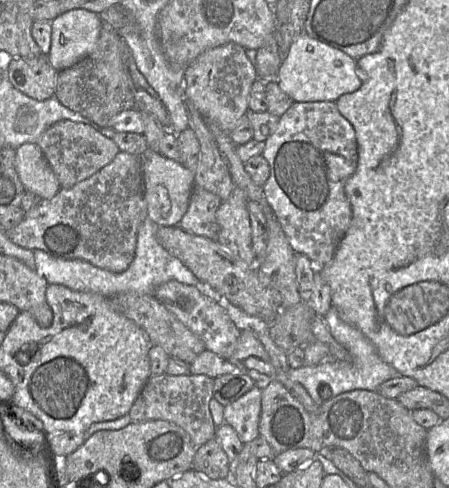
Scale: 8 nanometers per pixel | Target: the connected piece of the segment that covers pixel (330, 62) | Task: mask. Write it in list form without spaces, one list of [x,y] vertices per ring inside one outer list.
[[[303,32],[289,46],[280,66],[277,83],[296,102],[335,102],[340,96],[355,92],[361,87],[362,80],[356,69],[356,59]]]

